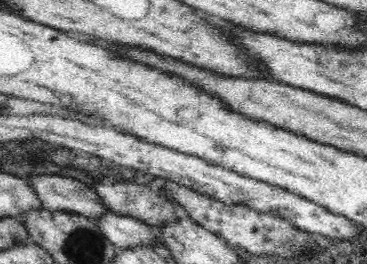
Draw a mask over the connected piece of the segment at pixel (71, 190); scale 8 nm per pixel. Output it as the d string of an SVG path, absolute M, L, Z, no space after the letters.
M39 173L29 177L27 184L49 211L70 212L90 219L107 211L95 190L75 178Z

